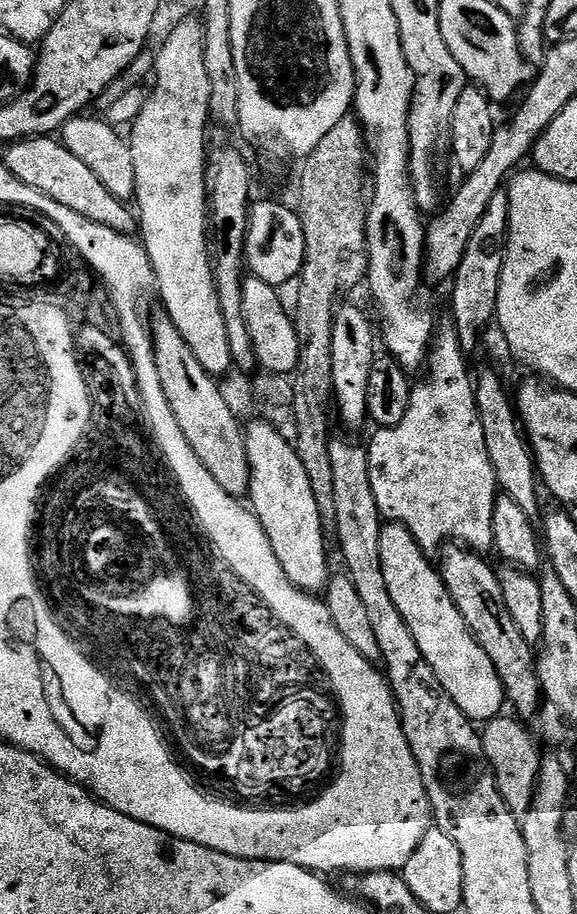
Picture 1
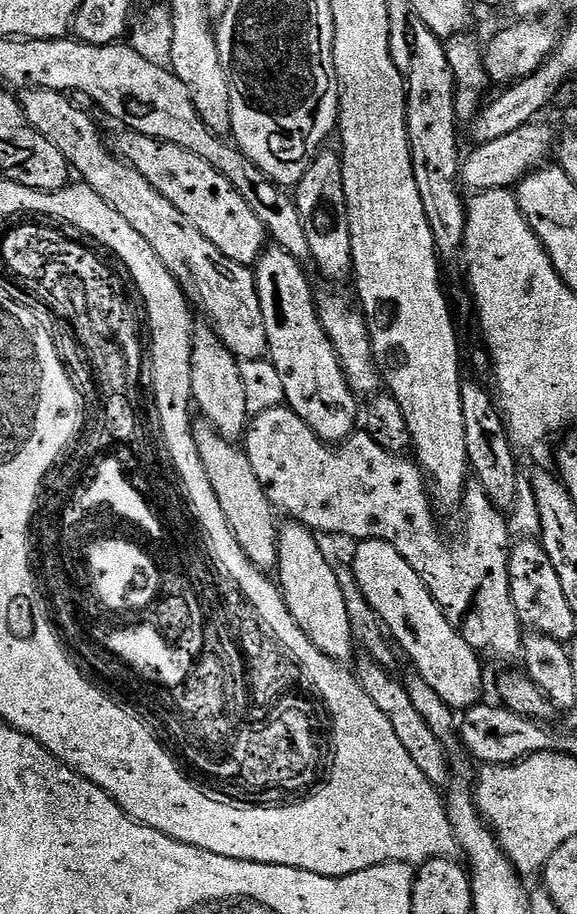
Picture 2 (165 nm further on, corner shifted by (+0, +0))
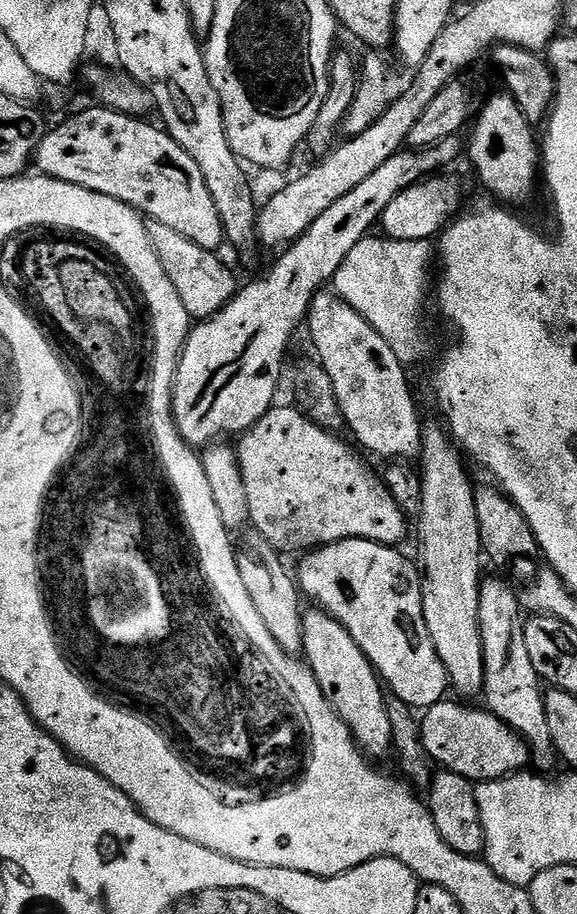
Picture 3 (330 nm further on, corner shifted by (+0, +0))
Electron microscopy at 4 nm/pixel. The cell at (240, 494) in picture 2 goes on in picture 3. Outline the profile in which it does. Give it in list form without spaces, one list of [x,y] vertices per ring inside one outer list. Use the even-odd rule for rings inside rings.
[[[252,530],[247,533],[248,537],[244,541],[239,541],[236,561],[238,562],[238,574],[242,574],[242,583],[246,585],[246,591],[250,594],[250,599],[254,602],[254,607],[258,609],[258,614],[262,614],[262,622],[270,629],[270,634],[283,646],[284,651],[289,654],[296,654],[303,649],[302,642],[302,622],[304,621],[305,609],[300,608],[302,593],[297,581],[288,573],[288,568],[284,565],[285,557],[277,552],[262,534]]]

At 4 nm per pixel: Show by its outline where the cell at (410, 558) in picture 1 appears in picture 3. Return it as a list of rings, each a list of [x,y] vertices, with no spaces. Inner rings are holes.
[[[339,540],[336,544],[325,544],[324,547],[315,549],[311,554],[305,555],[300,564],[300,576],[298,572],[298,587],[305,597],[312,599],[313,605],[319,606],[323,611],[329,612],[346,630],[350,630],[350,638],[354,638],[356,645],[366,654],[366,658],[372,663],[376,675],[386,685],[391,695],[402,698],[414,710],[423,710],[434,706],[440,700],[449,695],[450,685],[446,666],[442,666],[442,658],[438,658],[438,650],[434,650],[434,641],[430,638],[430,630],[426,630],[426,614],[422,614],[422,590],[420,589],[420,570],[415,563],[412,564],[400,553],[401,549],[396,546],[370,542],[369,540]]]

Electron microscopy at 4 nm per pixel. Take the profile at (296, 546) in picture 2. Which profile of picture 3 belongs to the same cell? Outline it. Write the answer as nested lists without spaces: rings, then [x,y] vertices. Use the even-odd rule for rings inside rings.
[[[312,606],[305,611],[302,622],[303,659],[314,670],[326,702],[340,715],[351,730],[356,747],[369,758],[384,756],[393,751],[390,714],[386,714],[386,688],[375,668],[350,638],[350,630],[339,624],[329,612]]]

